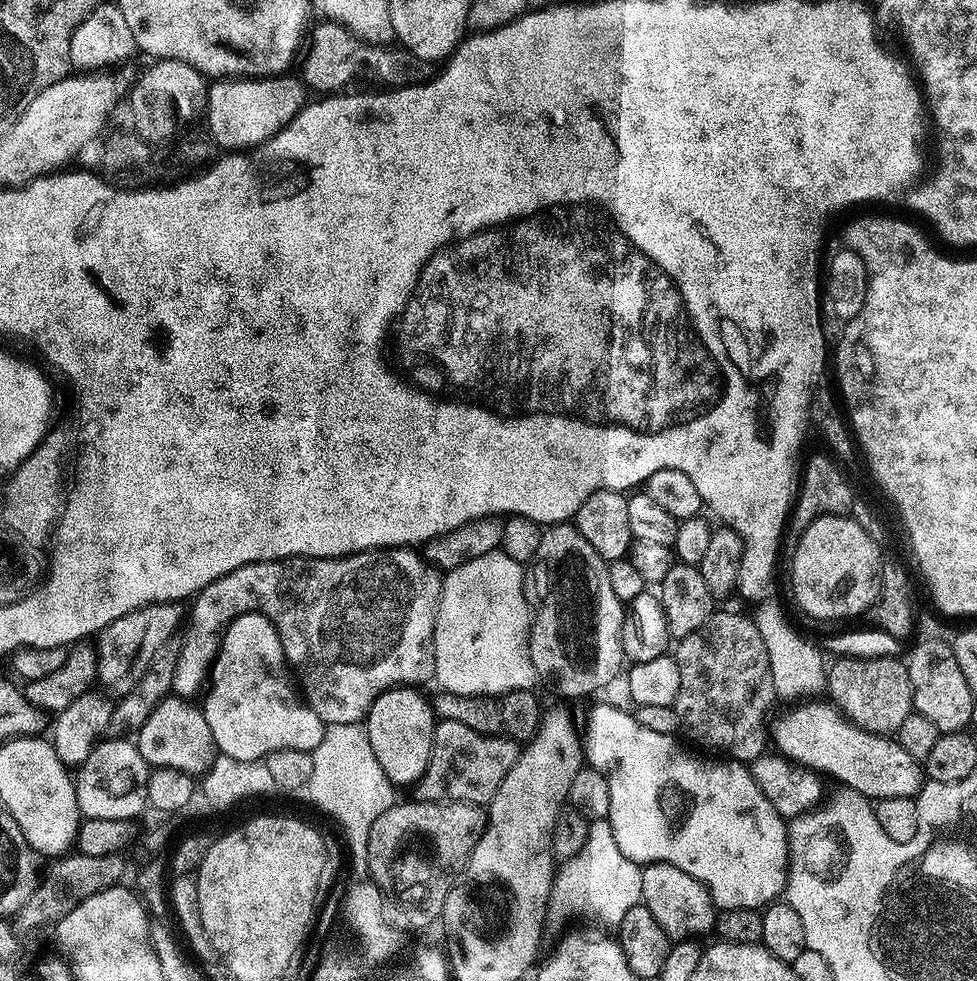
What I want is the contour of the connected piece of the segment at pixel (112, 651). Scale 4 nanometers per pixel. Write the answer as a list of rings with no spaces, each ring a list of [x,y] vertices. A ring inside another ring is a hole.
[[[176,602],[145,604],[144,607],[136,608],[130,614],[107,624],[104,631],[99,633],[100,644],[95,645],[96,675],[99,683],[101,685],[104,683],[105,689],[131,689],[140,675],[148,669],[149,662],[154,658],[154,650],[158,650],[166,640],[173,639],[177,635],[182,624],[180,608],[181,605]]]

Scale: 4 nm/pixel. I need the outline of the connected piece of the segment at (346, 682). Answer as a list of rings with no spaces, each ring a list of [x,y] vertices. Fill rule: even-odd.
[[[291,556],[285,560],[263,560],[230,570],[230,574],[207,584],[191,601],[192,617],[189,620],[187,617],[183,629],[184,640],[179,641],[180,653],[176,659],[172,692],[181,698],[192,698],[196,691],[199,693],[205,687],[225,628],[235,616],[247,612],[261,612],[275,626],[289,669],[294,673],[307,703],[325,721],[359,724],[383,692],[401,686],[420,686],[423,680],[431,681],[434,676],[432,650],[416,650],[414,644],[418,642],[396,642],[404,616],[404,584],[396,570],[390,566],[380,566],[380,562],[378,570],[370,568],[364,564],[370,560],[352,560],[352,568],[346,568],[344,562],[336,562],[338,556]],[[362,568],[372,572],[376,570],[376,574],[368,574],[364,578],[356,576]]]

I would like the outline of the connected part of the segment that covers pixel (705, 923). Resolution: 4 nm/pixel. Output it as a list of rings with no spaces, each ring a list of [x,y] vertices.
[[[645,864],[642,868],[642,894],[640,899],[654,914],[658,926],[666,930],[669,941],[692,942],[696,936],[711,933],[716,927],[716,903],[708,892],[708,886],[698,882],[698,878],[690,878],[686,870],[678,870],[678,866],[669,864]]]

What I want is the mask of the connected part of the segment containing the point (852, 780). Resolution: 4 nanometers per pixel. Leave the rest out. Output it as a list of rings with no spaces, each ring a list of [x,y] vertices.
[[[806,702],[801,706],[796,706],[793,712],[788,712],[780,721],[775,721],[771,729],[770,736],[774,741],[775,751],[779,755],[786,756],[790,760],[803,765],[805,768],[812,769],[817,774],[829,772],[840,781],[845,787],[852,789],[853,792],[861,792],[869,800],[875,802],[882,798],[915,798],[919,796],[921,788],[926,783],[926,777],[921,761],[906,754],[902,750],[900,741],[892,736],[879,736],[873,732],[867,732],[851,724],[844,718],[844,713],[831,703],[816,704],[820,702]]]

